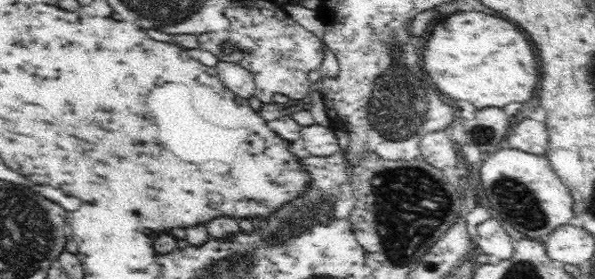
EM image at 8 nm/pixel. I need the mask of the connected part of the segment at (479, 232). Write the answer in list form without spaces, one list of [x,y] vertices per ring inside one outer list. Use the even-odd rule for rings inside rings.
[[[490,218],[476,227],[476,247],[485,255],[495,255],[499,260],[510,259],[513,254],[513,240],[506,235],[504,225],[498,219]]]

